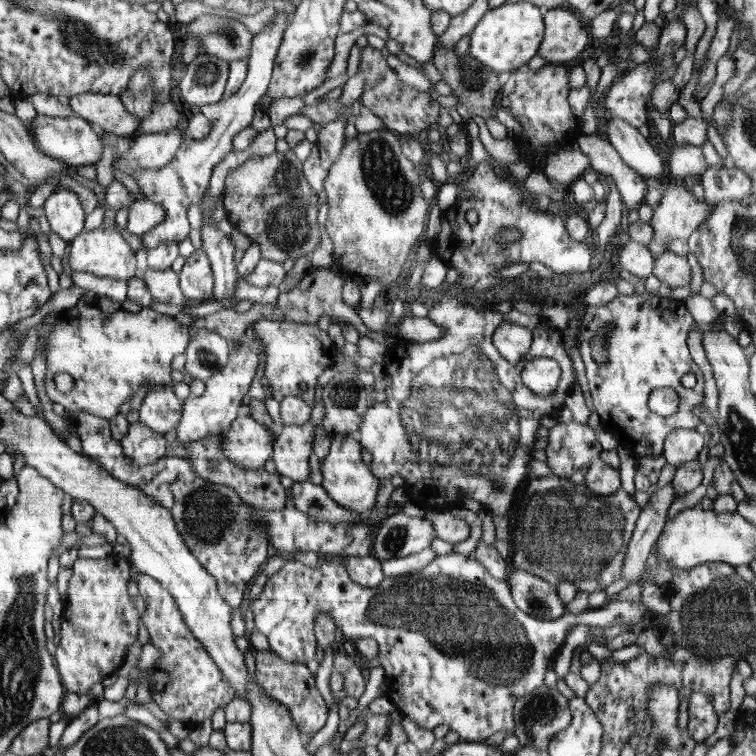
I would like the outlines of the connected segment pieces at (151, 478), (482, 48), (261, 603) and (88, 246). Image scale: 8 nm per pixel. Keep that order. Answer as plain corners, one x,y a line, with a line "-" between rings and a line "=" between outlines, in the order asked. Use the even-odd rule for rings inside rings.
87,412
68,417
82,441
82,454
98,462
102,469
126,485
138,487
159,506
170,511
187,547
218,582
220,596
229,605
240,608
248,582
258,574
268,558
269,540
266,533
256,530
250,522
250,508
238,493
230,486
212,484
196,476
190,462
183,457
163,456
157,463
140,468
124,455
121,442
112,437
109,421
=
530,2
505,3
488,10
470,34
468,54
496,72
508,74
526,65
536,53
546,35
545,14
538,5
=
455,552
436,556
436,558
432,559
420,572
414,574
414,576
403,575
400,577
386,578
378,587
364,587
352,581
348,576
347,564
344,559
330,559
329,561
319,559
316,566
308,566
300,561
287,559
281,570
278,570
272,578
268,579
260,596
255,600
248,600
246,607
250,607
250,610
252,610
255,628
268,638
270,649
279,657
283,657
284,660
298,664
306,664
314,658
317,646
314,623
321,612
327,612
331,616
337,628
341,630
345,640
355,642
360,638
375,639
380,650
382,668
385,670
385,685
387,686
385,694
399,708
401,714
406,715
406,717
415,722
419,727
431,731
442,724
448,725
450,731
456,732
460,740
477,743
485,741
485,739
490,738
490,736
502,730
505,730
509,736
515,734
515,702
520,697
543,686
546,670
552,666
554,656
556,656
556,652
560,650
560,646
562,646
562,642
566,638
566,632
570,628
584,623
582,613
572,614
565,612
563,615
552,620
542,620
539,617
525,613
523,609
514,606
506,582
496,580
496,577
492,577
484,568
484,565
480,564
480,561
476,560
474,556
468,557
=
104,226
93,230
86,230
81,236
76,236
70,242
68,262
72,271
87,272
100,278
124,279
134,276
136,272
136,258
132,248
126,244
116,229
108,230

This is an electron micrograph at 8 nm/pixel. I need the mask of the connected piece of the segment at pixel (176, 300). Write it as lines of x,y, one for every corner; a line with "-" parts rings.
144,266
140,278
147,284
153,302
164,302
172,306
180,306
188,302
179,285
179,274
171,268
154,270

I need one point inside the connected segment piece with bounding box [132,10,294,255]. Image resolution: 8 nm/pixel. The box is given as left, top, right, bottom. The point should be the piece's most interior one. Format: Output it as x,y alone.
175,187

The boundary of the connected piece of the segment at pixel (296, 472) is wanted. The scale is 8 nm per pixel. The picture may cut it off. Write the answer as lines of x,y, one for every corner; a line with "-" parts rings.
310,419
303,426
283,423
272,456
280,476
288,477
294,483
309,480
309,456
313,453
314,429
317,426

